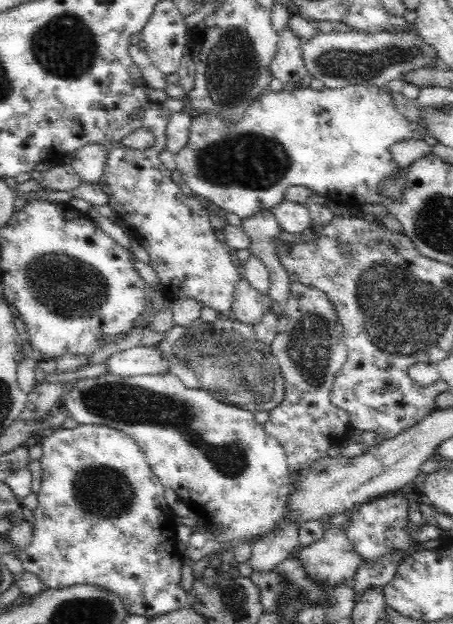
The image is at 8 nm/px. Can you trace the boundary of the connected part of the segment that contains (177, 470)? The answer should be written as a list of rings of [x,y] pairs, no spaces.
[[[111,374],[101,375],[95,378],[85,378],[75,381],[73,388],[65,393],[65,399],[61,406],[69,413],[71,418],[74,418],[79,425],[105,425],[109,428],[114,428],[130,436],[142,450],[147,463],[151,467],[155,476],[161,481],[165,488],[175,490],[178,498],[194,512],[195,517],[215,537],[215,540],[222,546],[222,550],[228,553],[228,557],[237,560],[238,562],[247,562],[252,554],[252,542],[259,536],[263,537],[268,532],[271,532],[277,525],[280,518],[284,515],[284,508],[288,502],[289,478],[290,473],[285,449],[264,429],[264,426],[255,422],[254,413],[227,404],[226,401],[220,401],[212,393],[203,388],[188,388],[185,387],[184,381],[173,374],[155,374],[143,376],[122,377]]]

